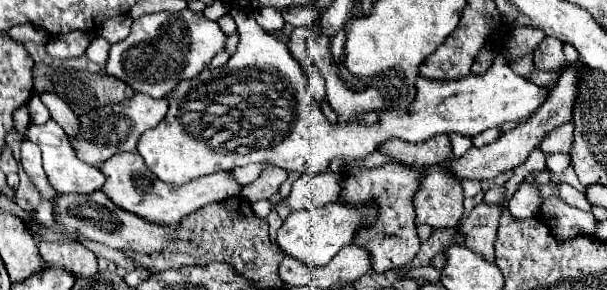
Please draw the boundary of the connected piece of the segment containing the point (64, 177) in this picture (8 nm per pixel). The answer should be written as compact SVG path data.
M48 121L44 125L30 125L30 129L26 131L24 139L30 139L34 141L36 145L40 145L42 149L42 165L44 165L44 171L48 175L48 181L50 185L58 191L58 193L82 193L82 195L88 195L88 193L94 193L98 189L102 189L106 177L104 173L94 167L94 165L88 165L84 161L80 161L76 157L76 151L72 149L70 141L66 139L66 133L64 129L56 123L56 121Z

